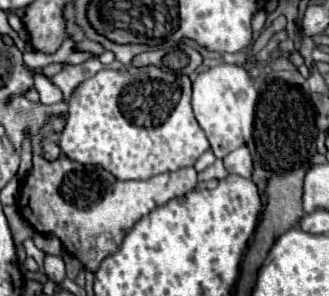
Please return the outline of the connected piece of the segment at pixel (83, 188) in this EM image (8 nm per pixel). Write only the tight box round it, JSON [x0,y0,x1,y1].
[17,143,195,271]

